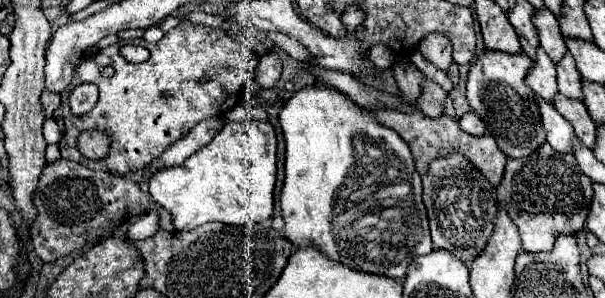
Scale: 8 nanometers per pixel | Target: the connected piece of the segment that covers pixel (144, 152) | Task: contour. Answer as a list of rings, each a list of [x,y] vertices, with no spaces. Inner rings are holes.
[[[182,22],[180,26],[172,28],[156,44],[142,38],[134,40],[134,44],[140,44],[150,52],[150,58],[142,64],[126,62],[120,56],[122,44],[124,40],[82,58],[76,64],[72,84],[60,94],[60,108],[54,112],[54,118],[62,118],[66,124],[66,136],[60,142],[62,158],[80,162],[82,156],[76,152],[76,140],[80,136],[78,132],[100,128],[112,136],[112,152],[108,158],[92,162],[92,168],[118,176],[146,168],[170,144],[186,136],[198,122],[216,116],[222,118],[226,112],[230,112],[238,104],[244,84],[254,78],[258,68],[258,54],[254,54],[248,46],[230,38],[222,30],[190,22]],[[104,66],[114,66],[116,72],[112,78],[100,76],[100,68]],[[204,76],[208,76],[208,80],[200,82]],[[84,82],[98,86],[98,104],[84,116],[72,116],[68,108],[68,94],[74,86]]]

